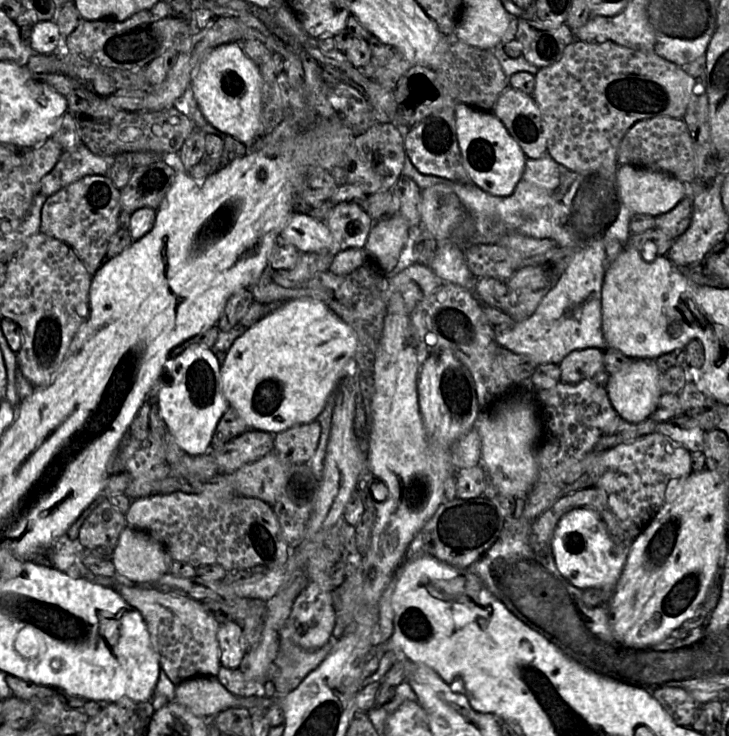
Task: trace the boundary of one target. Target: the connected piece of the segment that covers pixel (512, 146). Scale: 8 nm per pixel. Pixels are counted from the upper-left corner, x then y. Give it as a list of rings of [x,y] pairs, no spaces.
[[[457,104],[454,110],[461,160],[470,180],[492,196],[510,196],[523,178],[527,157],[492,111]]]

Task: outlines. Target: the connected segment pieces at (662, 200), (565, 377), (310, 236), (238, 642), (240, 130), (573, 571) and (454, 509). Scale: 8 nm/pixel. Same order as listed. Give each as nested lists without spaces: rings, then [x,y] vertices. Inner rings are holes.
[[[629,164],[618,166],[616,185],[621,200],[632,213],[647,214],[654,217],[672,210],[686,194],[686,184],[674,176]]]
[[[598,348],[574,350],[558,365],[561,381],[564,383],[575,384],[584,379],[592,379],[607,387],[609,376],[604,367],[603,350]]]
[[[293,212],[281,235],[300,252],[334,249],[334,240],[327,224],[308,214]]]
[[[235,621],[220,623],[217,639],[220,647],[221,666],[239,669],[242,659],[247,653],[241,626]]]
[[[237,42],[213,49],[201,62],[190,88],[205,119],[247,146],[253,146],[261,134],[264,80],[257,65]]]
[[[576,508],[559,520],[551,542],[551,554],[562,576],[573,586],[586,590],[613,590],[628,557],[628,548],[617,544],[609,535],[605,523],[593,510]]]
[[[480,496],[444,501],[411,541],[406,560],[432,557],[457,568],[479,560],[499,538],[507,520],[496,499]]]

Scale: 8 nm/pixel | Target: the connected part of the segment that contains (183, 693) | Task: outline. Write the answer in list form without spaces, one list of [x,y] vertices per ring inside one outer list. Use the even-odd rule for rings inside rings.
[[[197,676],[176,686],[175,701],[194,715],[212,719],[232,707],[239,707],[239,698],[226,690],[216,677]]]

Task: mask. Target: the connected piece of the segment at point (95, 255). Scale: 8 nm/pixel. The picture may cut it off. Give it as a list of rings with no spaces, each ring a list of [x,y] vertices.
[[[103,175],[85,176],[47,197],[41,210],[40,233],[69,245],[93,276],[106,260],[106,251],[118,230],[120,190]]]

